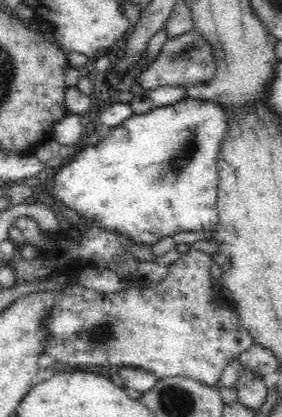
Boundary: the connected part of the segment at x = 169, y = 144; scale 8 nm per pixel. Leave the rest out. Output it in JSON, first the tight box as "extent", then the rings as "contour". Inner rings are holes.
{"extent":[48,98,227,247],"contour":[[[184,98],[172,105],[154,107],[149,112],[143,114],[133,113],[132,117],[123,121],[120,125],[110,128],[107,135],[102,137],[97,144],[85,146],[72,161],[64,162],[60,165],[48,195],[52,199],[60,199],[66,207],[76,211],[83,219],[91,221],[93,225],[97,225],[106,231],[115,231],[122,237],[133,241],[133,243],[138,243],[145,247],[153,246],[162,237],[172,237],[181,231],[213,231],[219,221],[217,210],[217,155],[226,132],[227,113],[219,103],[214,103],[213,101]]]}

